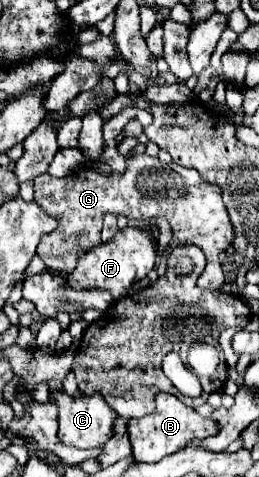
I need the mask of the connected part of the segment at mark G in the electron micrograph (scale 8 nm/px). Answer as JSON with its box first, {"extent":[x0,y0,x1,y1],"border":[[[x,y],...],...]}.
{"extent":[35,155,233,289],"border":[[[129,155],[127,159],[127,173],[119,175],[113,171],[113,175],[105,177],[97,171],[91,171],[87,167],[81,167],[83,171],[75,171],[67,177],[51,177],[47,173],[39,175],[35,179],[35,203],[39,203],[39,207],[57,219],[57,229],[43,235],[41,243],[37,247],[37,255],[41,257],[41,261],[51,269],[51,271],[73,271],[75,261],[89,251],[91,247],[97,247],[99,235],[101,235],[101,225],[103,225],[103,215],[105,213],[115,213],[115,215],[125,215],[127,219],[153,219],[153,217],[163,217],[169,221],[173,237],[169,241],[169,245],[163,251],[163,269],[167,269],[169,263],[169,255],[173,253],[175,247],[185,247],[185,245],[195,245],[199,247],[206,257],[206,266],[201,276],[197,279],[197,284],[204,288],[219,289],[225,283],[224,272],[219,261],[219,253],[229,247],[231,239],[233,239],[233,225],[229,223],[229,215],[222,199],[222,193],[217,185],[205,183],[201,179],[201,175],[195,169],[189,167],[179,167],[177,163],[163,163],[157,157],[149,157],[149,155]]]}

